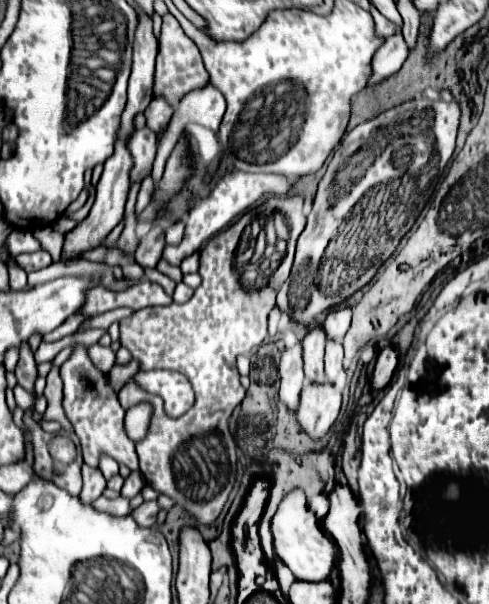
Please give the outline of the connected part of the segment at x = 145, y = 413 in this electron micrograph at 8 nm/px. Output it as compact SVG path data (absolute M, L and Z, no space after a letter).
M140 404L140 406L134 406L134 408L126 410L124 424L126 424L128 436L134 442L144 438L146 430L148 430L148 424L150 424L150 404Z

